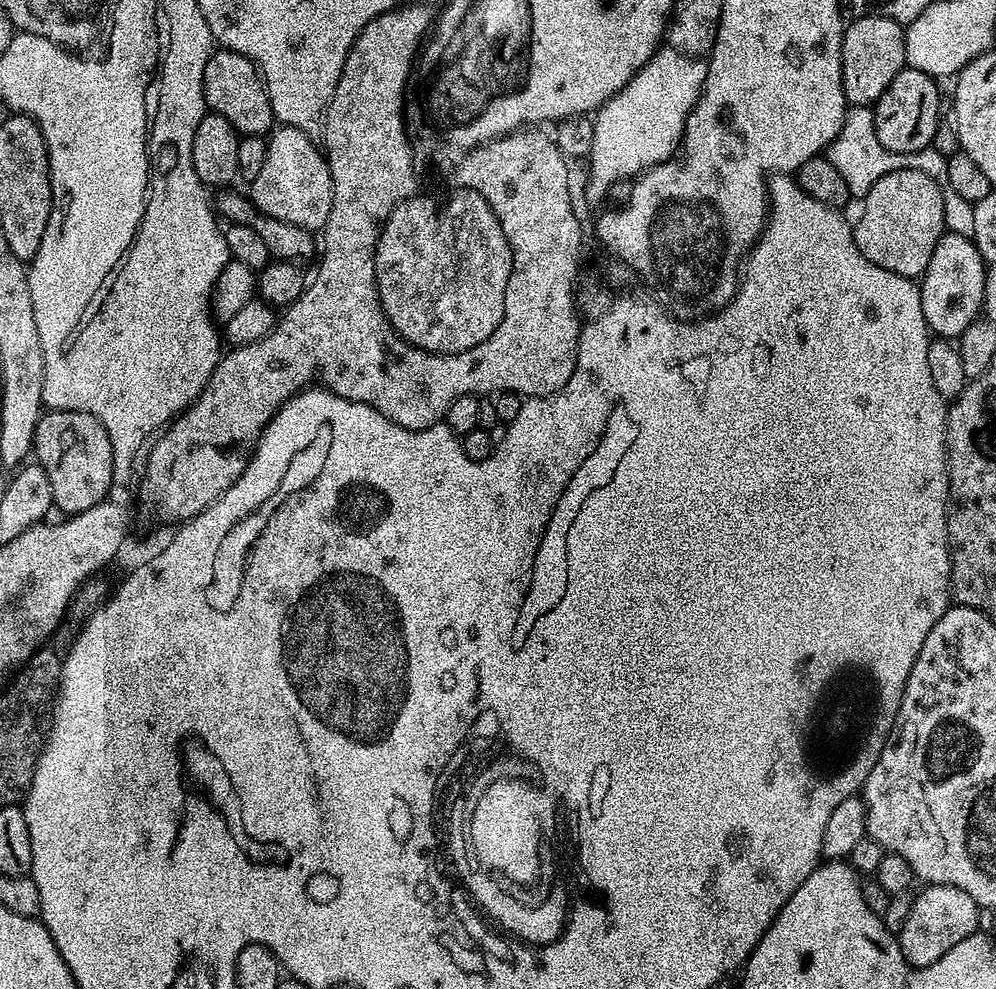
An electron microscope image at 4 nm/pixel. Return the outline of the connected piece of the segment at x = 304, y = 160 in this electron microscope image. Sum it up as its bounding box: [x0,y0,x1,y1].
[250,126,332,230]

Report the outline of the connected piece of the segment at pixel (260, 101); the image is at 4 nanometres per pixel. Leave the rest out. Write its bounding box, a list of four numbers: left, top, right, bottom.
[204,48,274,136]

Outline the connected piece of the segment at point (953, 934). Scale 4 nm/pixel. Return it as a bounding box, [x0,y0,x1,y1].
[898,884,978,968]

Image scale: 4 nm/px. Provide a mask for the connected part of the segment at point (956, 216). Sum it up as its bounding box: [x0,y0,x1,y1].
[826,106,974,238]

